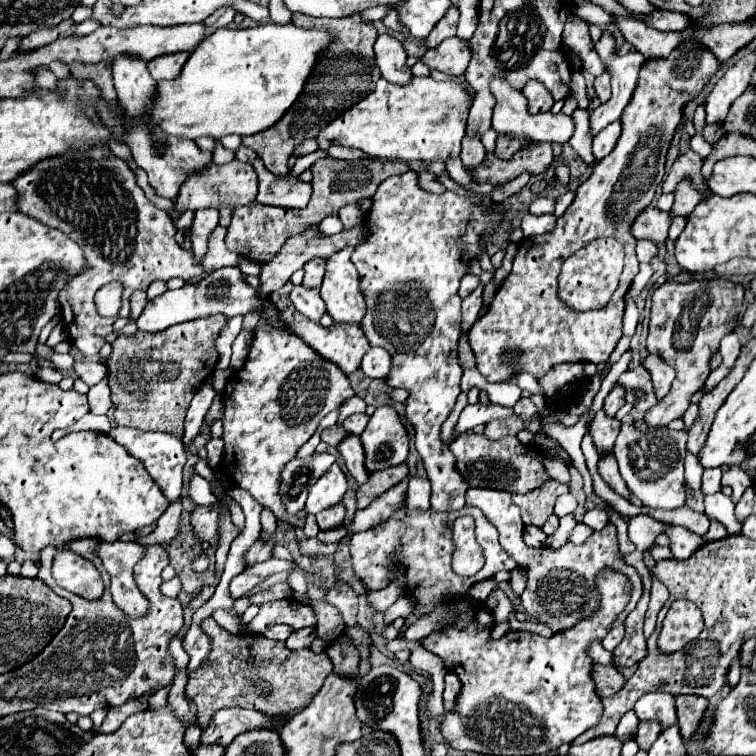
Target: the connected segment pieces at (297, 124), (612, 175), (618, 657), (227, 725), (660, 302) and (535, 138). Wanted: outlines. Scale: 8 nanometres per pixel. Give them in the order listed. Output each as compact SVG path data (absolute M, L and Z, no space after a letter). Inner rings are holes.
M293 13L291 19L293 25L303 29L321 29L335 35L335 39L319 53L319 59L313 67L311 77L307 79L303 93L297 97L297 101L291 105L291 109L267 131L243 137L243 145L251 147L263 161L263 165L273 175L287 175L287 157L295 151L297 145L303 143L303 139L317 137L321 127L329 123L333 117L343 115L353 103L359 103L369 91L373 91L377 79L381 77L381 71L377 71L373 43L377 39L377 29L371 21L363 21L361 13L341 17L341 19L327 19L327 17L307 17L301 13Z
M695 41L683 43L667 59L645 61L633 99L621 115L623 133L615 149L609 157L593 165L591 177L577 187L575 199L557 219L555 231L527 237L519 243L509 277L497 289L487 313L471 327L469 339L477 359L477 369L489 383L511 381L519 371L529 371L539 379L553 365L565 361L603 363L609 359L621 339L625 293L631 287L633 277L639 273L639 261L635 255L637 237L633 237L631 227L651 205L657 185L663 181L665 155L675 127L681 121L683 105L697 97L719 65L721 63ZM603 235L615 237L625 249L625 267L619 287L605 307L589 313L573 311L557 293L561 263L579 247L585 247Z
M643 593L643 597L637 603L635 611L631 611L629 617L627 617L627 621L625 621L625 629L627 629L625 639L613 651L617 667L631 667L631 665L639 663L637 659L641 659L641 657L647 655L645 637L643 637L643 619L645 619L647 603L649 603L649 595Z
M227 707L227 709L217 711L217 715L213 715L211 723L201 733L201 743L229 745L237 735L241 735L245 731L263 729L263 727L267 727L267 729L275 727L275 729L279 729L279 727L283 727L283 723L287 719L291 719L297 713L299 711L291 711L285 719L273 719L273 717L261 715L259 711L253 711L253 709Z
M703 279L691 283L671 283L665 281L653 293L651 321L647 335L647 351L661 355L675 371L677 377L669 395L651 407L643 423L649 427L665 427L673 419L679 419L689 407L691 395L703 387L709 375L709 359L717 351L719 341L725 333L733 331L739 317L739 307L743 303L743 287L729 279Z
M493 79L491 83L491 93L497 99L495 111L493 111L493 129L499 135L511 135L511 137L521 137L525 141L533 141L533 143L543 143L543 141L555 141L555 143L565 143L569 141L569 137L573 135L573 121L571 117L559 113L541 113L541 115L531 115L527 111L527 99L521 91L515 91L513 87L509 87L505 81L501 79Z

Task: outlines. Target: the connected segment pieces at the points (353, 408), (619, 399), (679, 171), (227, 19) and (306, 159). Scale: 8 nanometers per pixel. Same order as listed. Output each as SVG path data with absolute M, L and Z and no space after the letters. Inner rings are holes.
M351 397L351 399L347 399L347 401L341 405L341 409L339 409L337 425L341 425L349 415L353 415L354 413L364 413L366 407L367 405L365 401L359 397Z
M615 385L615 387L611 389L611 393L605 397L603 409L605 409L605 413L607 413L609 417L613 417L623 403L625 403L625 389L623 389L621 385Z
M687 151L687 153L679 155L677 161L673 163L671 171L665 175L665 181L663 181L663 193L675 191L675 185L679 183L679 179L681 179L683 175L691 175L693 187L695 187L699 193L703 193L703 197L707 197L709 191L703 187L703 183L701 183L701 173L699 173L701 165L703 165L703 159L701 159L697 153L693 153L693 151Z
M219 7L213 15L209 15L209 19L205 19L205 25L207 25L207 35L211 35L215 29L219 27L227 27L231 25L235 13L233 13L233 7Z
M318 149L314 153L302 156L297 159L293 168L290 169L289 176L298 177L303 171L310 169L311 165L319 159L325 157L325 151Z

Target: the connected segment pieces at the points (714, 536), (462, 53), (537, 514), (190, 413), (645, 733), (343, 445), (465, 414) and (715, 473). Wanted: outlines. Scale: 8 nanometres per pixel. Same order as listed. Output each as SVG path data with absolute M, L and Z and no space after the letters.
M711 519L711 529L705 535L705 541L717 541L717 539L723 539L723 537L727 537L727 529L719 521Z
M451 37L451 39L445 39L443 43L439 43L437 47L427 49L427 53L421 57L421 61L427 63L429 69L443 71L451 77L461 77L469 65L471 57L473 55L471 55L469 41Z
M549 479L541 487L525 495L513 495L513 503L521 509L521 519L525 525L541 527L547 521L547 517L553 513L555 499L561 493L569 493L569 485Z
M209 385L201 387L197 391L197 395L193 395L193 401L191 401L191 405L187 409L187 417L185 417L185 437L183 437L185 445L189 445L193 441L193 437L199 435L199 427L213 403L213 397L215 397L215 391Z
M649 719L649 723L639 723L637 735L635 735L639 749L649 749L655 743L655 739L659 737L659 733L661 733L661 725L657 721Z
M349 435L347 439L343 439L339 445L337 445L339 453L343 455L345 459L345 465L349 469L349 473L355 477L355 481L361 485L361 483L367 483L371 471L365 471L365 451L361 447L361 439L355 437L355 435Z
M467 403L467 407L459 415L459 423L457 423L455 435L465 433L465 431L469 431L469 429L473 429L477 425L489 423L493 419L507 419L507 417L517 417L511 407L493 405L493 403L489 403L487 407L485 405L479 405L479 403L475 403L475 405Z
M717 468L705 469L702 476L701 492L703 495L715 494L721 490L722 470Z

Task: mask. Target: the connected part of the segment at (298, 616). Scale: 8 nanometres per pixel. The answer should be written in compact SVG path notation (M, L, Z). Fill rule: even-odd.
M293 599L291 601L269 601L261 605L261 611L249 623L249 629L255 633L255 631L263 631L257 627L275 625L275 623L287 623L293 629L301 629L301 627L315 627L317 619L315 619L313 609L299 601L293 601Z

